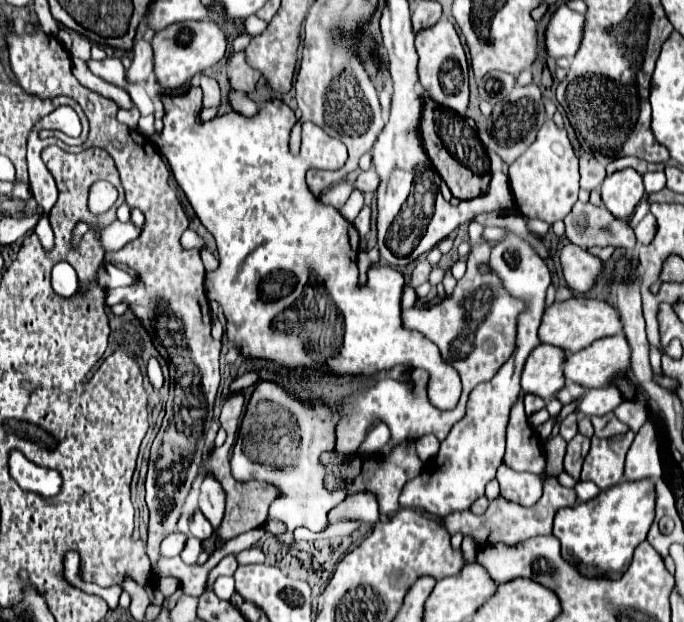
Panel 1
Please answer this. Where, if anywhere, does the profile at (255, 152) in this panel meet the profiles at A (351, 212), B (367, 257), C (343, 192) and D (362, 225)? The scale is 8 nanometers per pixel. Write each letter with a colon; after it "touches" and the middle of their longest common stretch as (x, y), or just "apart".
A: touches (344, 216)
B: touches (358, 270)
C: touches (327, 204)
D: touches (356, 230)

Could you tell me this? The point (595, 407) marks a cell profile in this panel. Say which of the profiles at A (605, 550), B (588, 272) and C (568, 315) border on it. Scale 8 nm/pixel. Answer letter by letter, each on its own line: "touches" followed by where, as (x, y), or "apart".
A: apart
B: apart
C: apart

